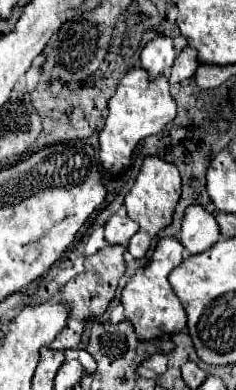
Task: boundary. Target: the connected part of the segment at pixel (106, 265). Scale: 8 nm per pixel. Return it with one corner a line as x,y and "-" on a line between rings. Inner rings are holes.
105,245
103,249
99,249
95,255
85,257
85,269
83,273
79,273
77,277
73,277
59,293
61,303
69,305
69,321
65,325
65,329
59,333
59,337
49,345
51,349
75,349
79,345
83,327
87,319
99,319
105,309
109,307
111,299
115,297
115,289
117,289
117,281
119,277
125,273
125,261
123,261
123,253
125,247
123,245

